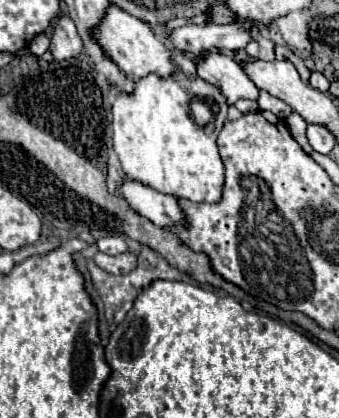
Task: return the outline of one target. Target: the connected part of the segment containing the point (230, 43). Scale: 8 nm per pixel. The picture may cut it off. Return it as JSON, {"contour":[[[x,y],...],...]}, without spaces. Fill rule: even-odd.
{"contour":[[[187,25],[187,27],[179,27],[173,29],[167,35],[167,41],[183,51],[183,53],[191,53],[195,57],[201,57],[203,53],[207,53],[209,49],[217,47],[217,49],[227,49],[227,51],[237,51],[243,49],[249,41],[251,41],[253,31],[243,29],[239,25]]]}

